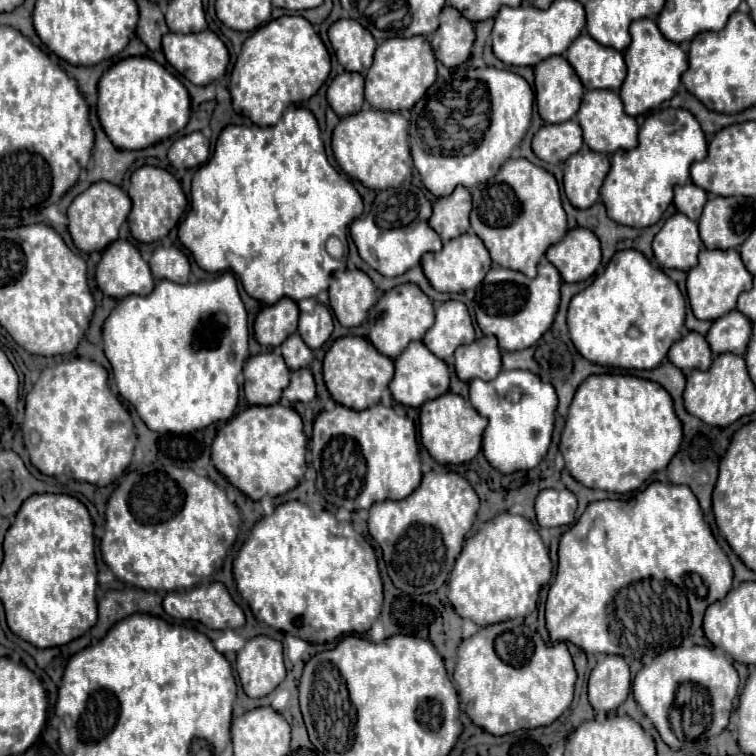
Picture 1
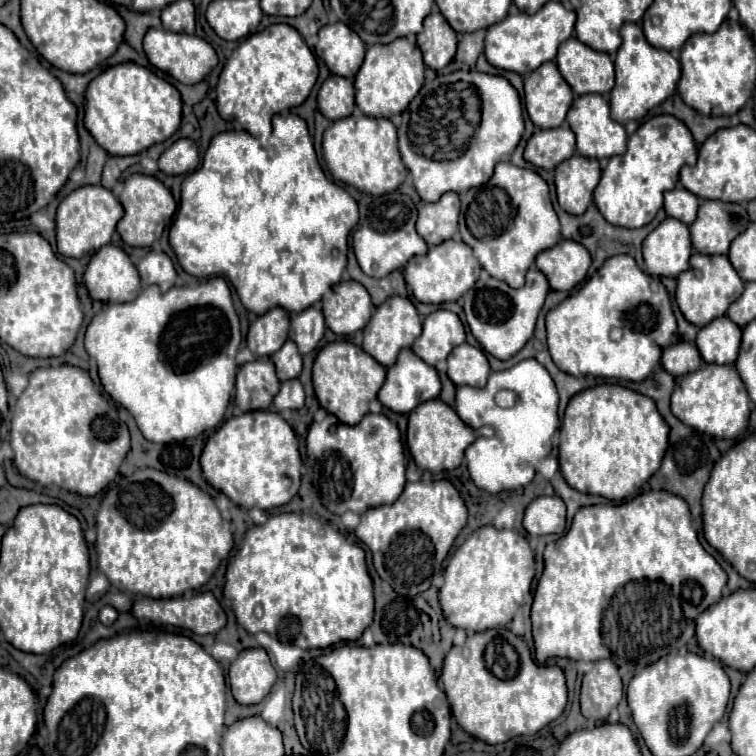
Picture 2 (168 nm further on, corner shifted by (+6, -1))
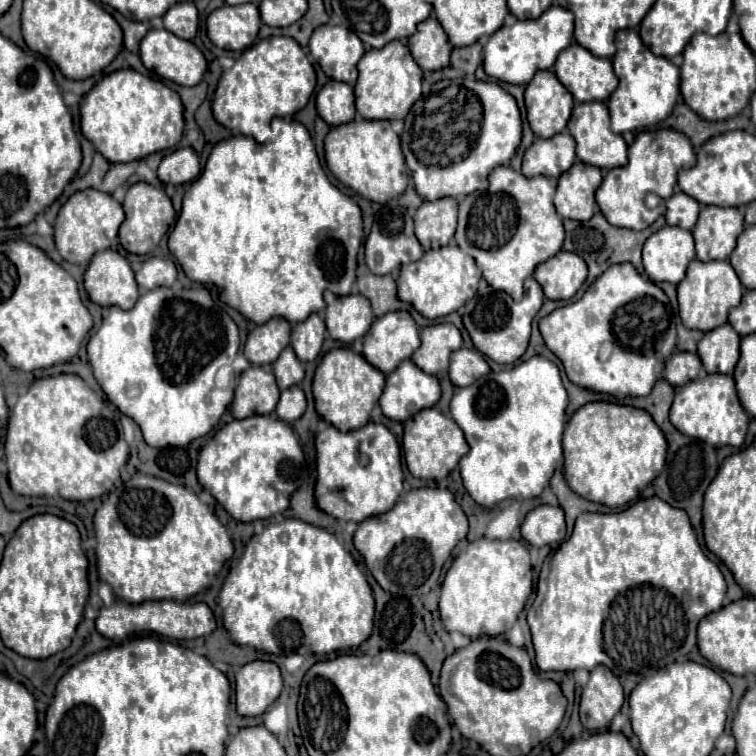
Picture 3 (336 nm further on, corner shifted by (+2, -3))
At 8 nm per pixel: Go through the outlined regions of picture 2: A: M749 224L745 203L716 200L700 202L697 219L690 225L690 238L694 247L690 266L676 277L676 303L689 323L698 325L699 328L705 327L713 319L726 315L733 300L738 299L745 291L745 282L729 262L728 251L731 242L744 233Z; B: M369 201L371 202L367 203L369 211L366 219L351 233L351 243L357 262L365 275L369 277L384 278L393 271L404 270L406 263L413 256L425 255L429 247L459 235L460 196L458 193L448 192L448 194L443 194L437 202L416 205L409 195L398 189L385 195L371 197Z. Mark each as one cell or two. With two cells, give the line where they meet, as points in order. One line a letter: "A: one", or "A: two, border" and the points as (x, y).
A: two, border (694, 252), (697, 251), (702, 254), (727, 254)
B: two, border (419, 205), (415, 229), (428, 247)

